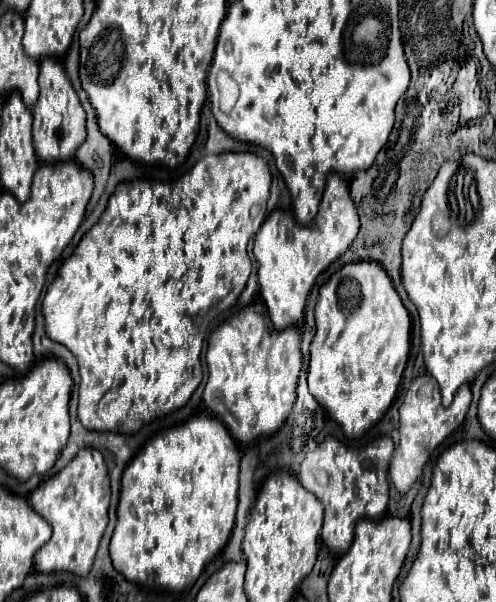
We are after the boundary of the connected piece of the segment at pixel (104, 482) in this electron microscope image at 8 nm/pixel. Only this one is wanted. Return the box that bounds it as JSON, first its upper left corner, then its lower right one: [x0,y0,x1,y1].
[30,448,110,576]

